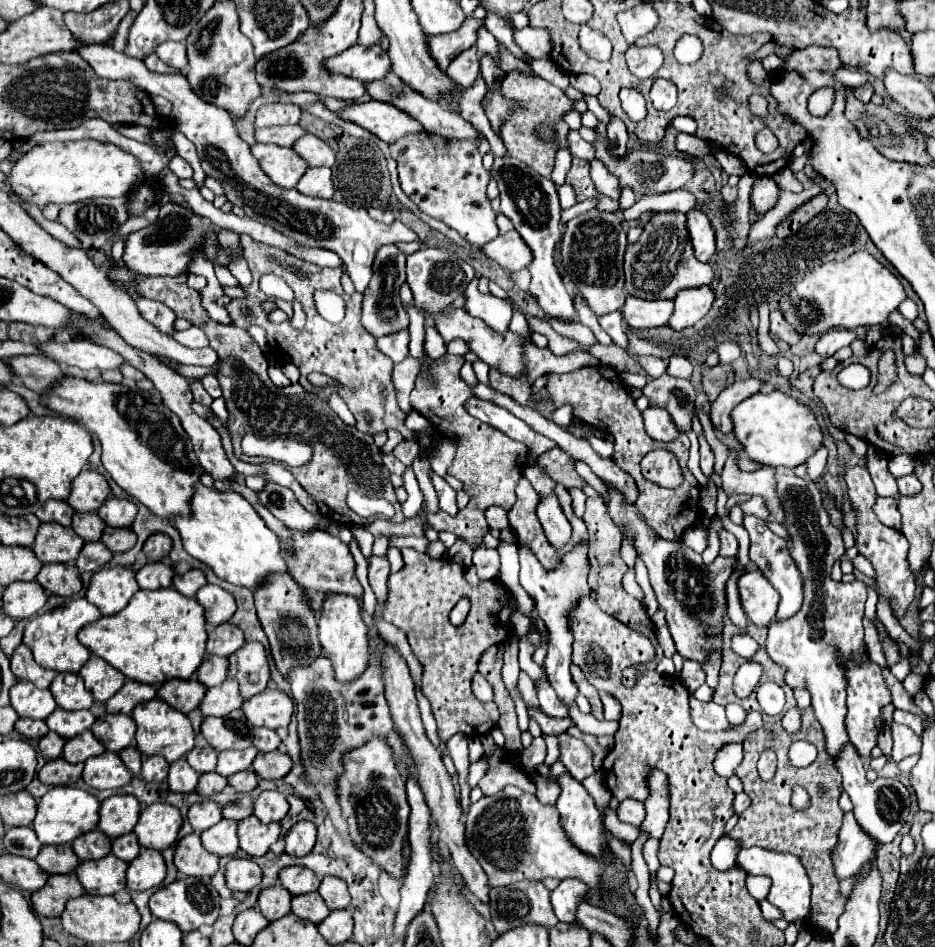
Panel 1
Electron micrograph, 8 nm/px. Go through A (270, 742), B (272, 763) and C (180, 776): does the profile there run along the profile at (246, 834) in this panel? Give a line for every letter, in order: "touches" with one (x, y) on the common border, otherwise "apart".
A: apart
B: apart
C: apart

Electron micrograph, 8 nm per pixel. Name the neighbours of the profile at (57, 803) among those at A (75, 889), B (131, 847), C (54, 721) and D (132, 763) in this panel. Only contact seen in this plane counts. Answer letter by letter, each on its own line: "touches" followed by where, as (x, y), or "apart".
A: apart
B: apart
C: apart
D: apart

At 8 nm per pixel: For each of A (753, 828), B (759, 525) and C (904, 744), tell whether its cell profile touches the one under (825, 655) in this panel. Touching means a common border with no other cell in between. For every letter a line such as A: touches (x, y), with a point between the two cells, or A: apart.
A: touches (825, 750)
B: touches (803, 586)
C: apart

